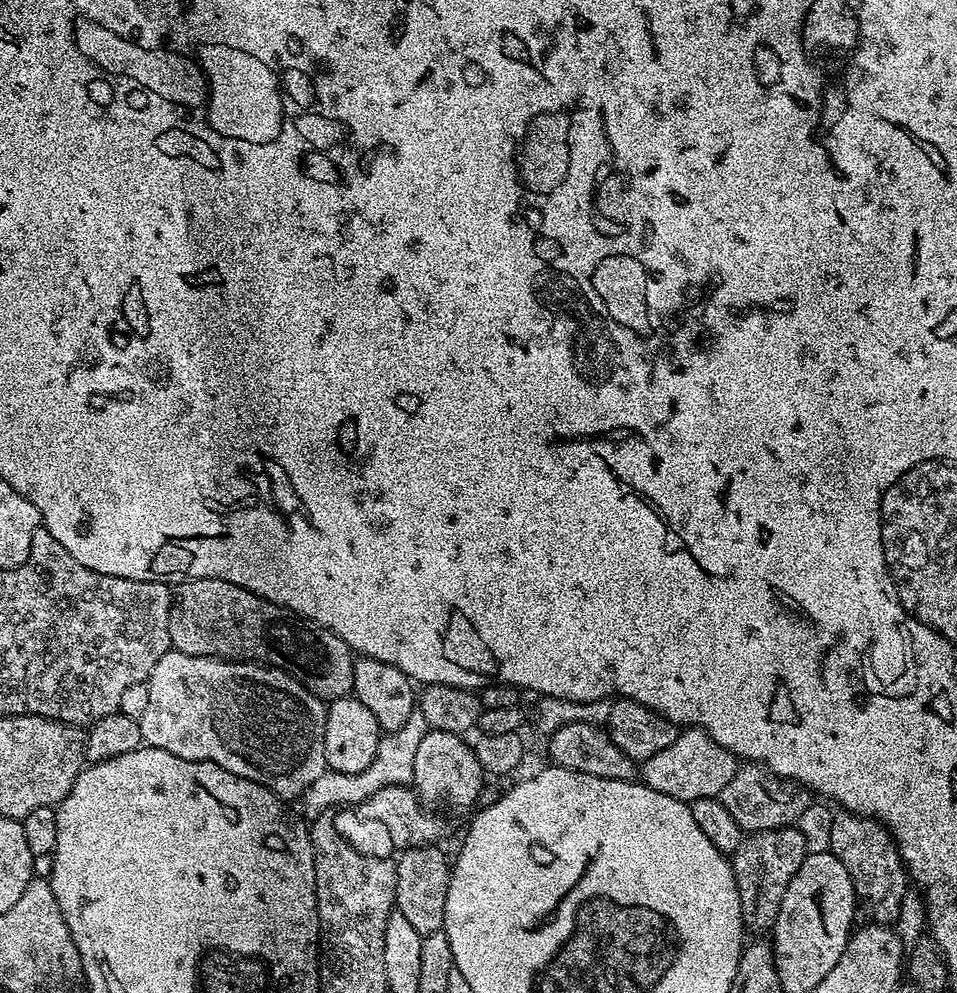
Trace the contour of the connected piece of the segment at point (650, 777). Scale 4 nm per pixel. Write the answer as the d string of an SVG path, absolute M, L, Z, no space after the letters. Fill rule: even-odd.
M688 726L681 731L680 737L666 750L658 750L654 758L646 758L638 768L639 779L650 790L658 790L658 794L670 794L670 798L678 798L691 802L698 798L719 797L726 788L726 782L734 778L738 767L738 758L732 752L727 752L703 728Z

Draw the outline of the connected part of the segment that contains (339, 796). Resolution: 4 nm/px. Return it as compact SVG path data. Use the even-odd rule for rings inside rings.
M418 708L413 710L406 725L398 731L387 733L381 737L378 750L375 751L374 761L370 762L365 770L359 771L358 774L342 774L331 771L328 778L320 777L318 782L313 784L313 789L304 792L302 803L304 803L305 812L309 815L307 817L318 817L331 809L330 806L333 803L336 804L335 806L361 804L366 798L373 797L386 786L409 785L413 778L415 752L418 751L419 743L422 742L429 730L426 718L423 717L420 710ZM328 789L330 792L326 794L325 791Z

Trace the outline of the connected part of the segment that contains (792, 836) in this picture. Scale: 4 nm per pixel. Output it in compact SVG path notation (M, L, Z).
M788 825L774 830L751 832L745 835L738 850L731 853L740 908L743 910L745 925L751 931L766 932L776 923L786 886L807 856L806 838L798 829L799 827Z

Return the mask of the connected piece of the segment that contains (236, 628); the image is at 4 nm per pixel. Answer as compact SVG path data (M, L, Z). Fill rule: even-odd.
M198 578L175 585L170 610L170 638L172 648L182 654L214 656L221 660L255 662L267 665L269 668L280 668L299 684L306 686L310 694L325 702L353 695L356 660L345 640L338 638L321 624L296 615L289 608L262 598L242 586L234 586L234 582L226 582L218 578Z

